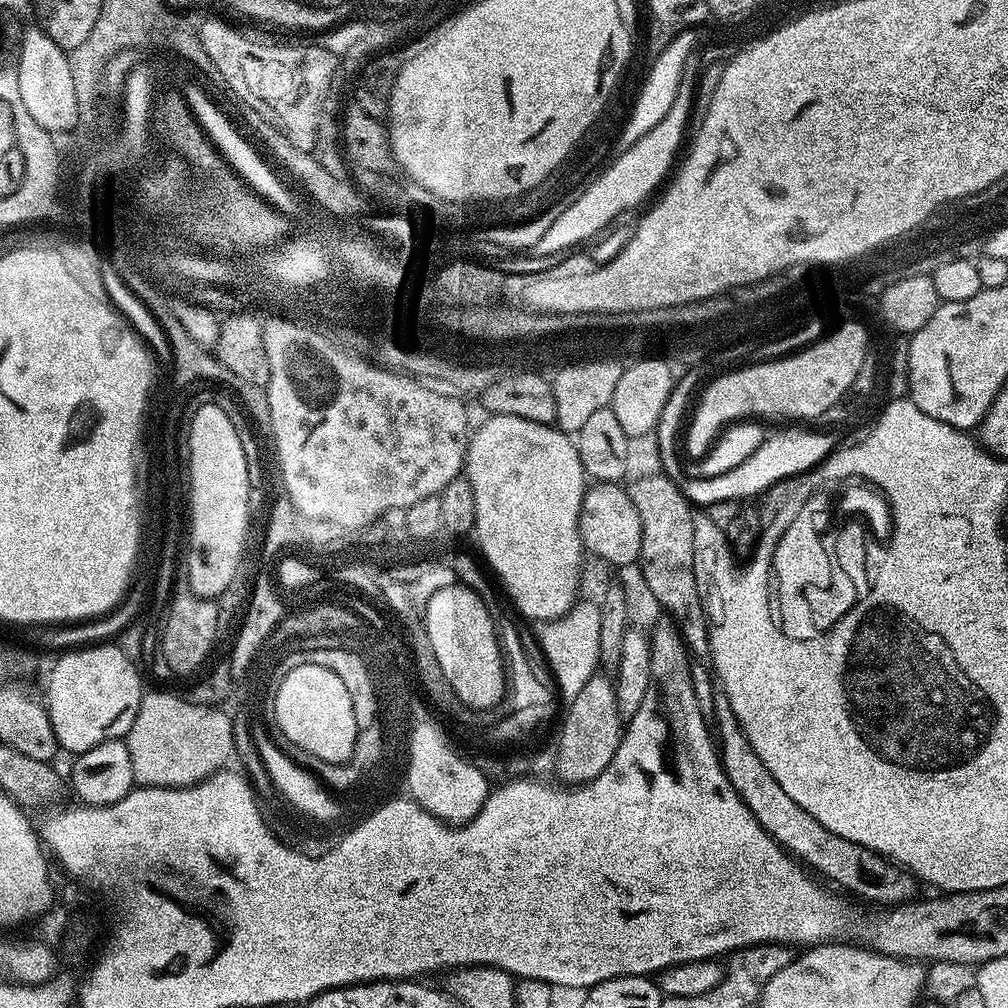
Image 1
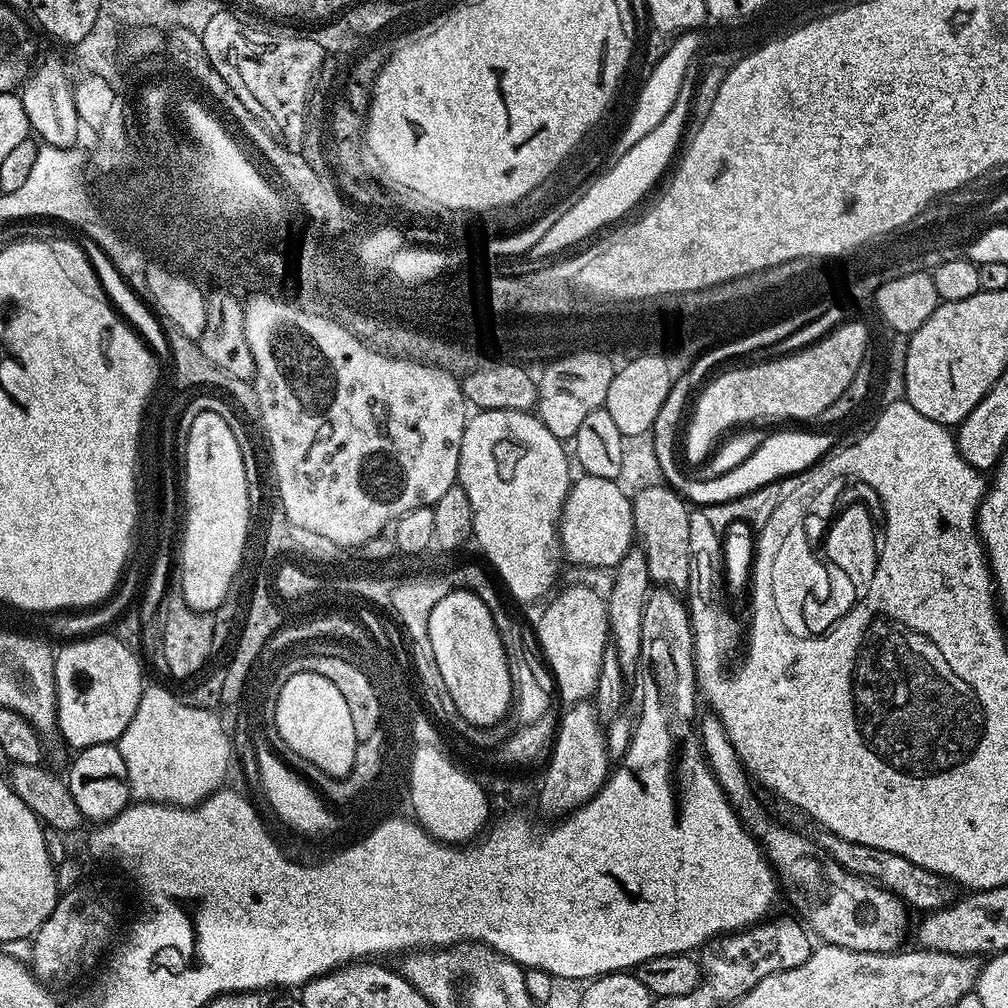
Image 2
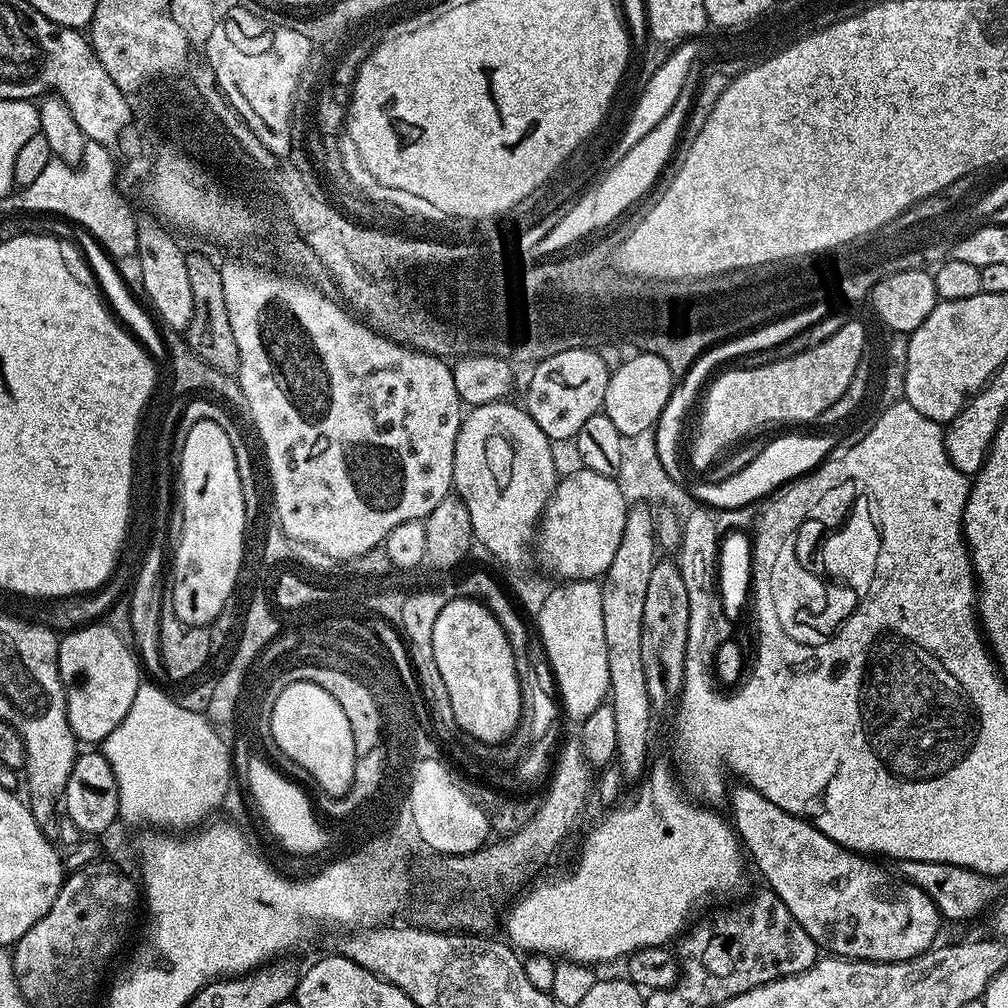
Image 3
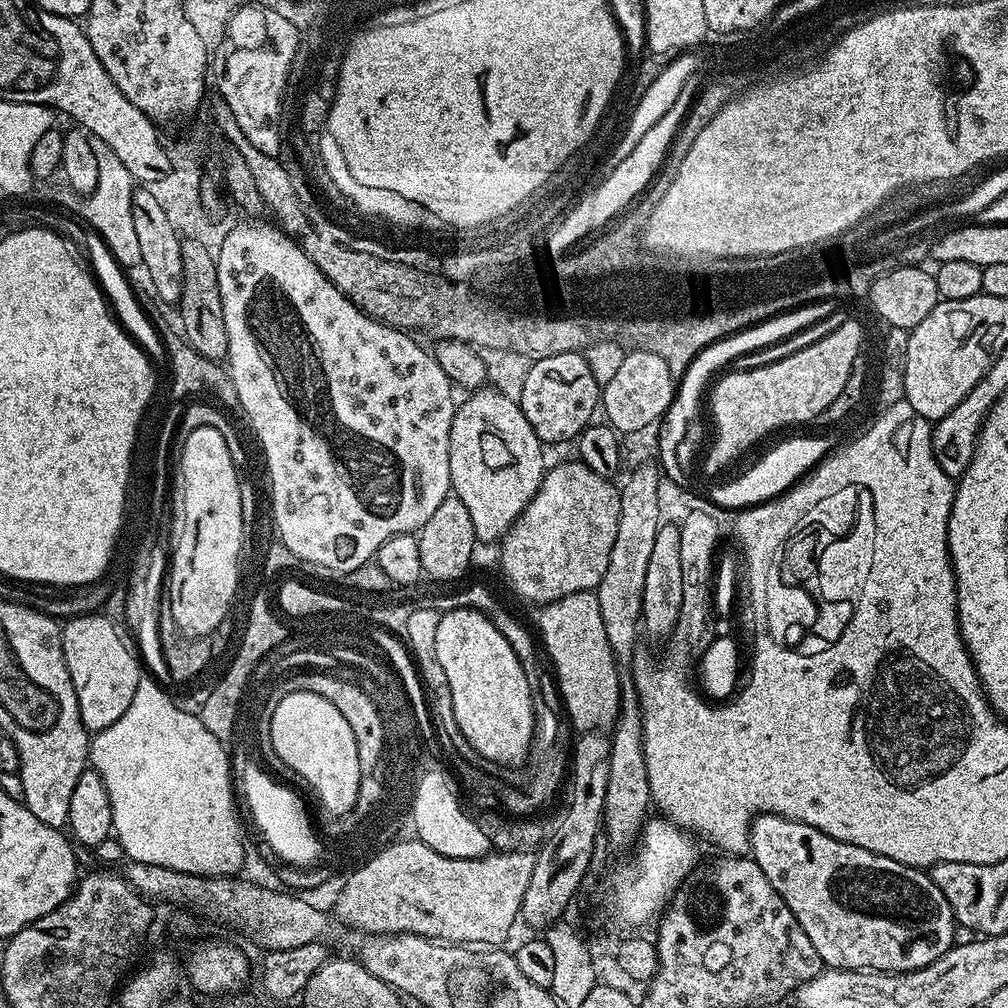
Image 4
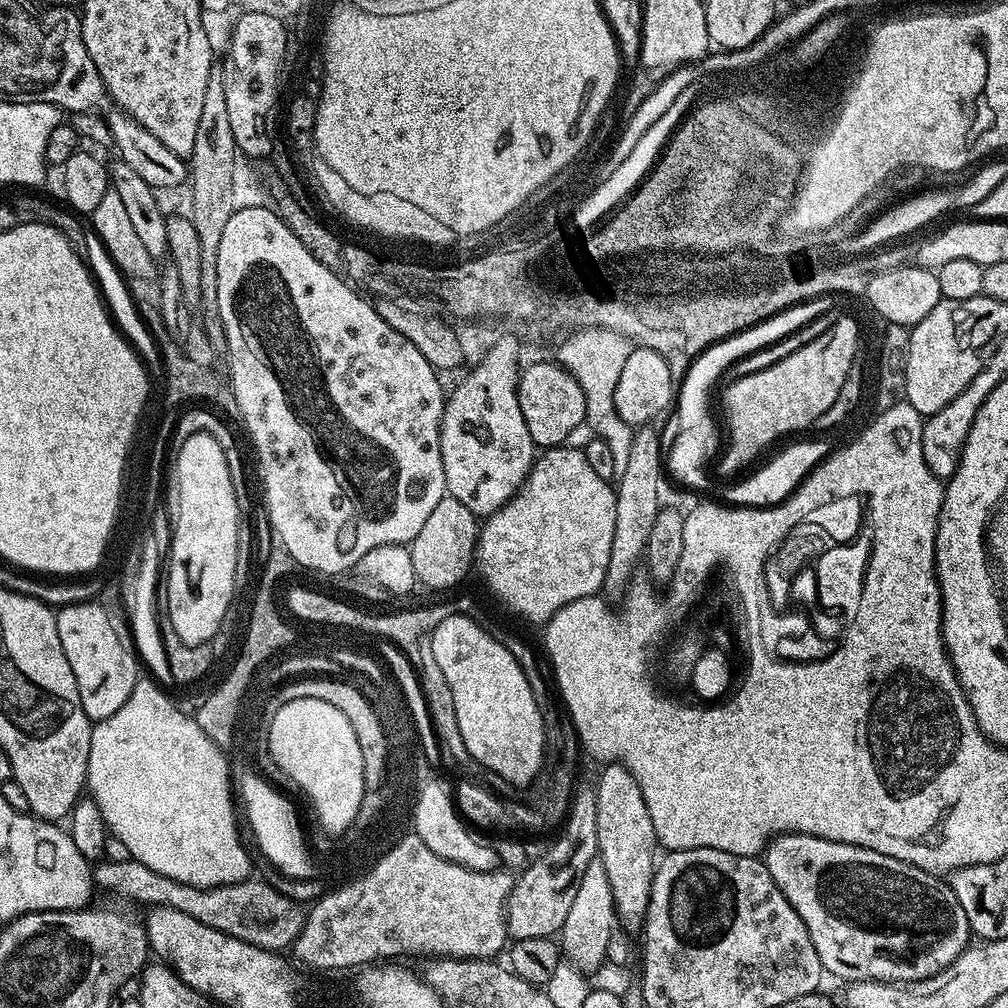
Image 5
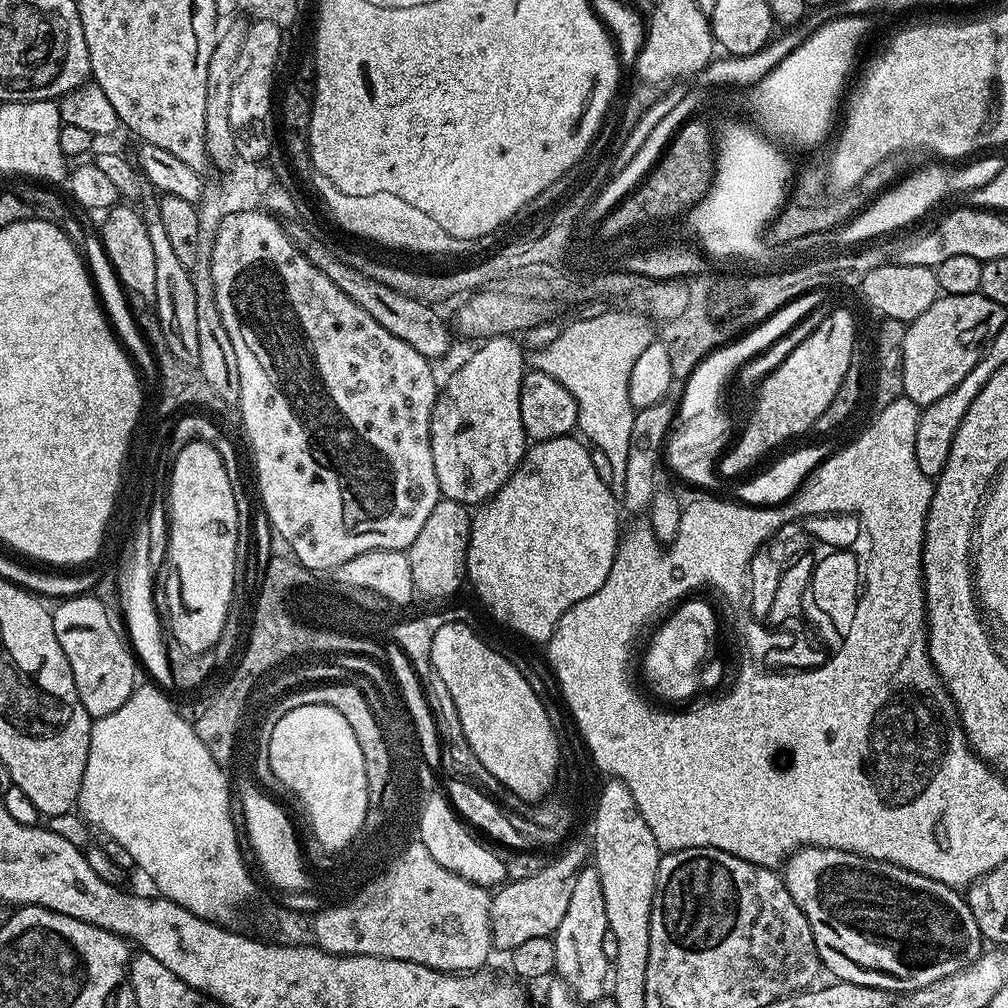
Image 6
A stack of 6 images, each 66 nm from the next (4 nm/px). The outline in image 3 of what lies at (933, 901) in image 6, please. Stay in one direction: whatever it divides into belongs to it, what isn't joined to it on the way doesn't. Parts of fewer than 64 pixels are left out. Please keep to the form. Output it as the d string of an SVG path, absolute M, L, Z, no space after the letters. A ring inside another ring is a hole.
M737 783L737 788L731 789L730 795L727 797L726 804L732 807L732 816L730 815L730 823L736 830L736 835L740 838L740 843L746 849L747 855L756 863L758 871L764 875L767 887L774 893L780 901L786 906L786 910L790 910L793 920L799 922L802 930L806 930L806 934L810 934L810 938L825 953L833 956L845 956L848 960L873 960L874 962L902 962L903 960L913 960L915 956L929 951L935 945L935 938L938 934L938 928L942 925L942 917L934 902L929 896L923 892L918 886L914 886L908 880L901 878L895 871L887 872L880 863L875 859L869 858L864 854L851 852L848 848L842 847L838 842L834 842L830 838L826 838L826 834L822 834L816 829L815 824L804 819L803 816L792 816L786 810L782 810L778 806L774 806L774 802L770 802L770 798L766 798L758 790L754 790L749 784Z

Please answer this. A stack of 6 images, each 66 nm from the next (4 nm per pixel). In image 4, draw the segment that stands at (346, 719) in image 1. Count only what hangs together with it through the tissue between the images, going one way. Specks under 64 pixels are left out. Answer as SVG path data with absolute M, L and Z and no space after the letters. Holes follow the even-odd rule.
M309 692L286 694L273 712L270 738L278 758L297 772L309 789L316 791L326 811L333 812L336 818L351 811L359 796L358 746L346 718L342 718L326 698L318 698L318 694Z

